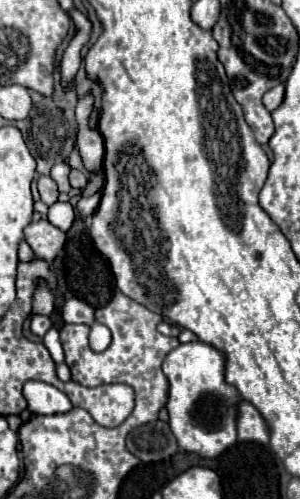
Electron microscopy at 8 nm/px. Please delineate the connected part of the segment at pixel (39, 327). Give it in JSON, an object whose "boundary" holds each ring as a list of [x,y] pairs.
{"boundary":[[[32,315],[32,321],[30,321],[30,331],[32,331],[34,335],[42,337],[42,335],[44,335],[50,327],[52,327],[50,317],[46,317],[46,315]]]}

